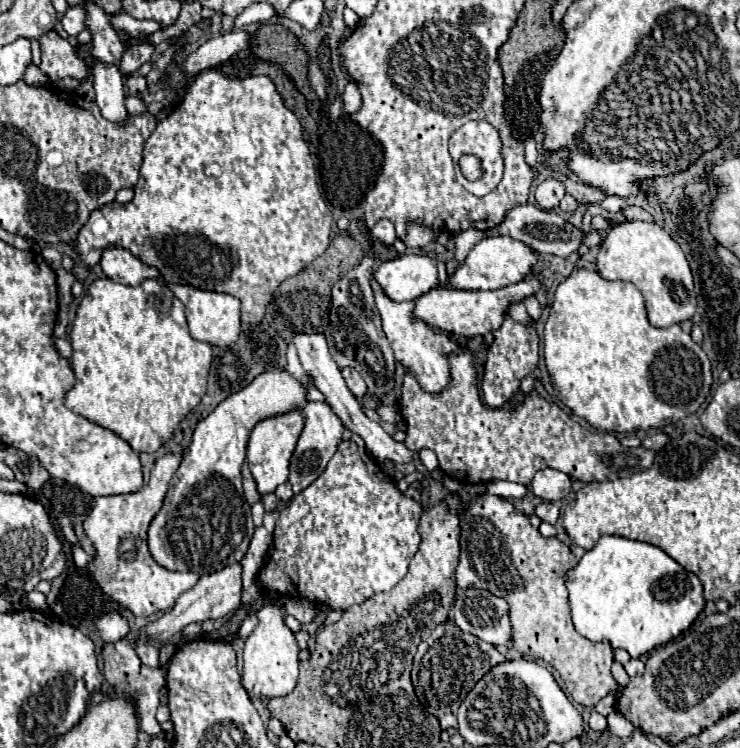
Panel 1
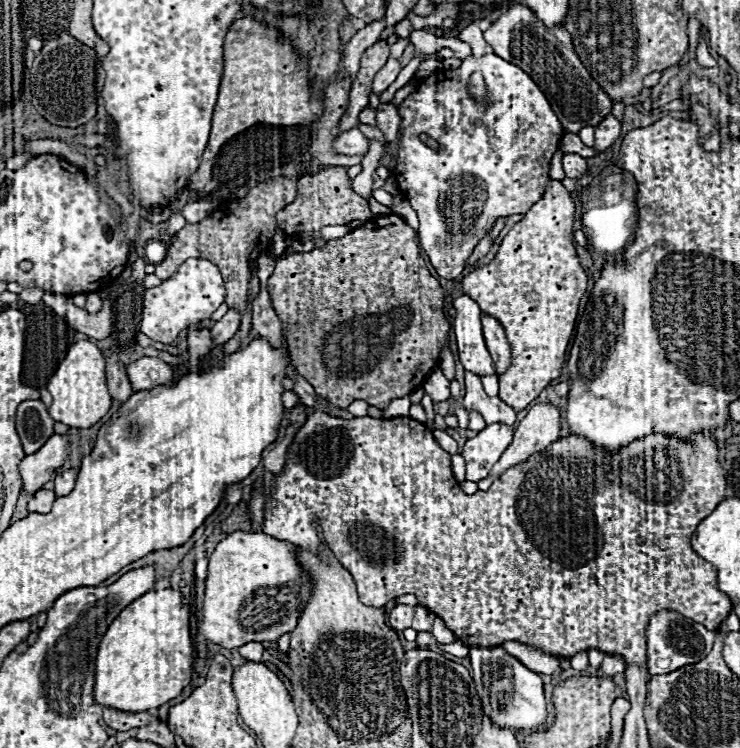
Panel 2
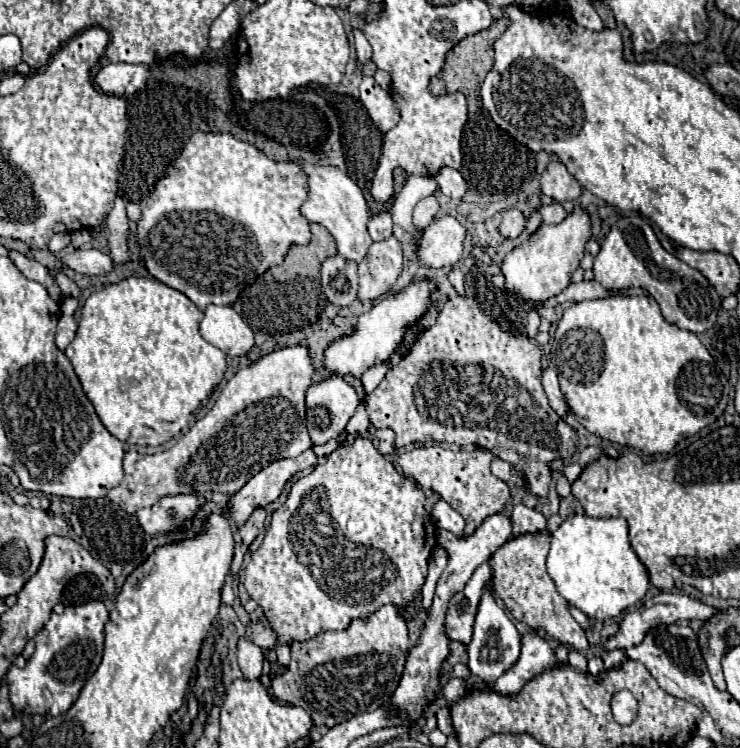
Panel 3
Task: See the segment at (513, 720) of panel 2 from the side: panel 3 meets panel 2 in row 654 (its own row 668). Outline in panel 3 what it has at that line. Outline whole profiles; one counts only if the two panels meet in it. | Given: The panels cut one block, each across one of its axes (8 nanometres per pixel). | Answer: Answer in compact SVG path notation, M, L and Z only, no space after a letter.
M490 584L484 588L484 596L476 614L476 622L474 622L474 636L472 642L468 644L468 668L472 674L480 676L486 682L496 682L506 670L510 670L514 666L514 662L520 656L520 642L522 636L516 630L514 622L506 616L506 612L496 604L494 596L492 596L492 588Z

